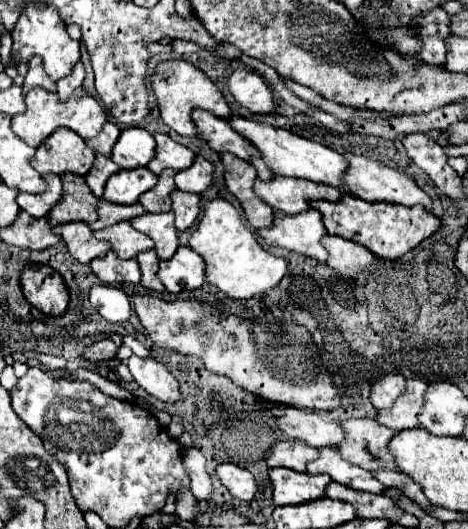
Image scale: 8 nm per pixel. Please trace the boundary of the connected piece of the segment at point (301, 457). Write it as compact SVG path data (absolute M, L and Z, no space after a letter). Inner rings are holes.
M285 440L273 448L271 456L267 458L267 464L271 468L281 466L281 468L289 468L295 472L305 472L305 466L317 458L319 458L317 448L311 448L299 440Z

